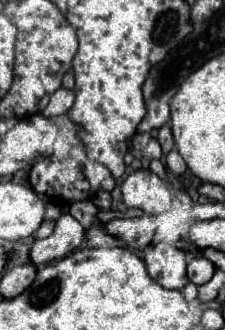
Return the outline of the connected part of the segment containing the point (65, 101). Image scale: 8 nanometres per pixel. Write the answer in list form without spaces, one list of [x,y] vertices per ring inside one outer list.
[[[61,87],[61,89],[57,89],[57,91],[53,93],[49,105],[43,109],[43,115],[45,115],[45,117],[65,115],[65,113],[71,109],[73,101],[75,101],[75,93],[69,91],[69,89],[63,89],[63,87]]]

